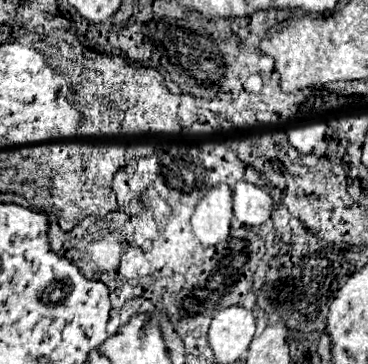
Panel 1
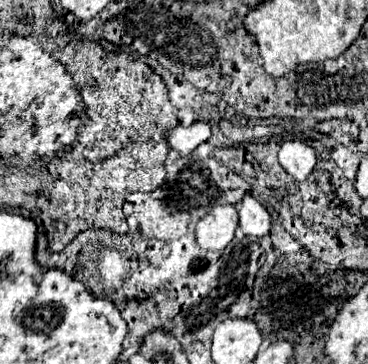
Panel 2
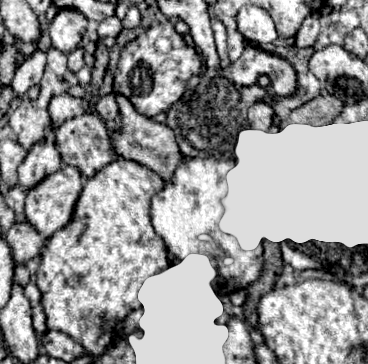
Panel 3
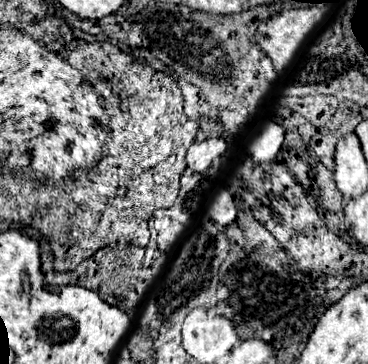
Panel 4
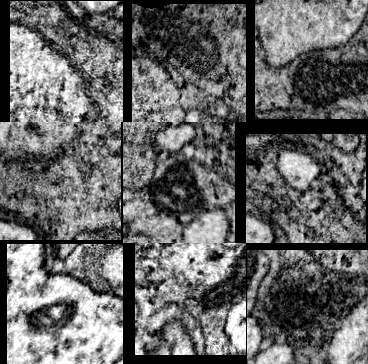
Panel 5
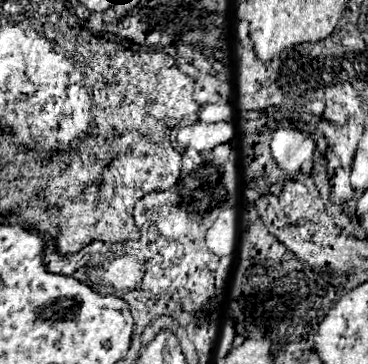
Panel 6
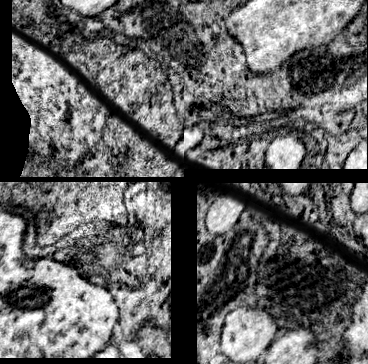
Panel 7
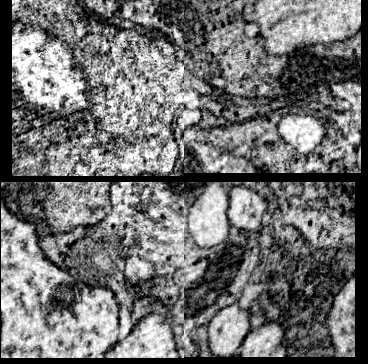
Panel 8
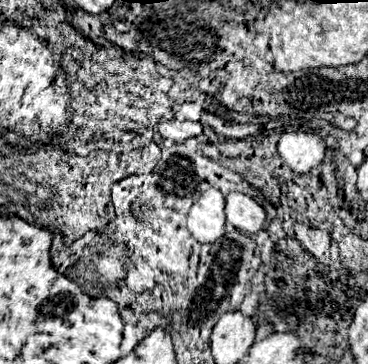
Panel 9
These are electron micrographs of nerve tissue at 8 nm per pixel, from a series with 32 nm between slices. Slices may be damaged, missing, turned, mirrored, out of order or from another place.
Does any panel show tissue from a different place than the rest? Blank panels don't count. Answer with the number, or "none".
3

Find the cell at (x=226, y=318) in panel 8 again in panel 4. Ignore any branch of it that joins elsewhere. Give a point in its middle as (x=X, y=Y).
(x=209, y=339)

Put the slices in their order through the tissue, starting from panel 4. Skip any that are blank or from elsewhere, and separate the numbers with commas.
4, 7, 2, 5, 6, 1, 9, 8

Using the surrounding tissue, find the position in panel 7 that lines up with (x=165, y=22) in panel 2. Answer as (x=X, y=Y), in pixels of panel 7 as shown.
(x=179, y=23)

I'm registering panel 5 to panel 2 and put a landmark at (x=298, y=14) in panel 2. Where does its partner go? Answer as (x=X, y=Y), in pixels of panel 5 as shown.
(x=299, y=4)

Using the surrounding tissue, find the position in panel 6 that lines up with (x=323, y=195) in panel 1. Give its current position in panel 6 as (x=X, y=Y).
(x=306, y=216)

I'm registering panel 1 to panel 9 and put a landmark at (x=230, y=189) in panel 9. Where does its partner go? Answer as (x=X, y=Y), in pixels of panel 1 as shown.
(x=239, y=178)

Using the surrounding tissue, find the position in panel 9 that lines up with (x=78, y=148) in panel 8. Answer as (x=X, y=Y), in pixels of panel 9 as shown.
(x=58, y=157)

